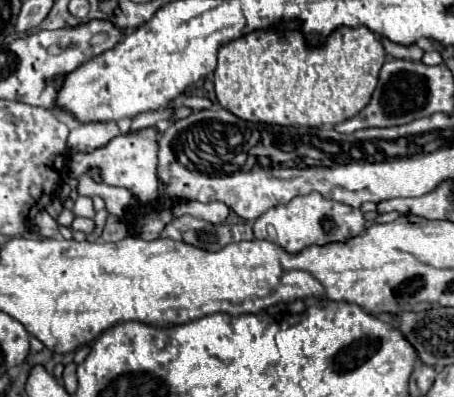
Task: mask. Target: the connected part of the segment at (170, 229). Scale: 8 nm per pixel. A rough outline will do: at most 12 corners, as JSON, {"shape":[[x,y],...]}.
{"shape":[[183,215],[161,233],[207,251],[253,239],[251,227]]}

